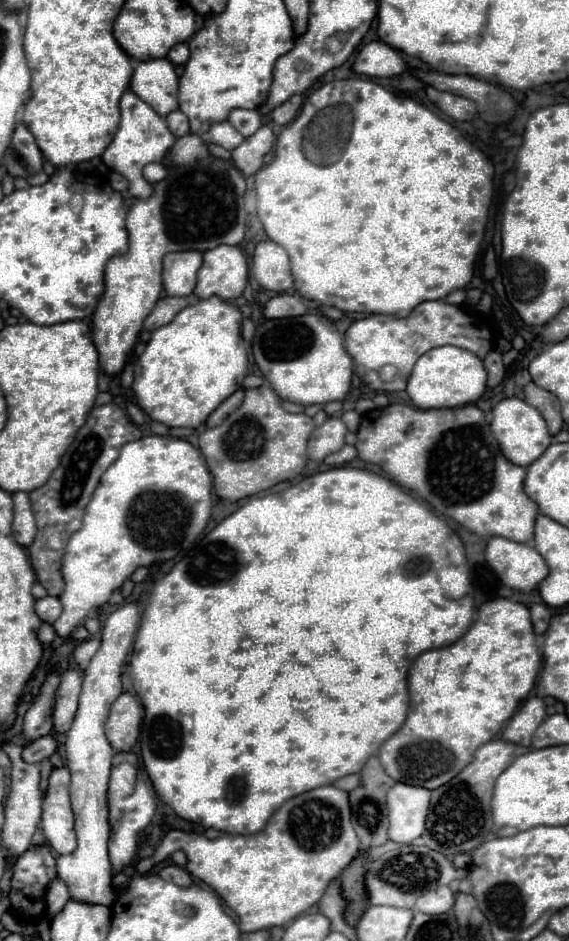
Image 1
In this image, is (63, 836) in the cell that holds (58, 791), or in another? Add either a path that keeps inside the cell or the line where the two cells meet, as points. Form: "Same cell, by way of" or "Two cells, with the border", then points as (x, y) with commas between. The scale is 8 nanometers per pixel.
Same cell, by way of (70, 822), (62, 831)

